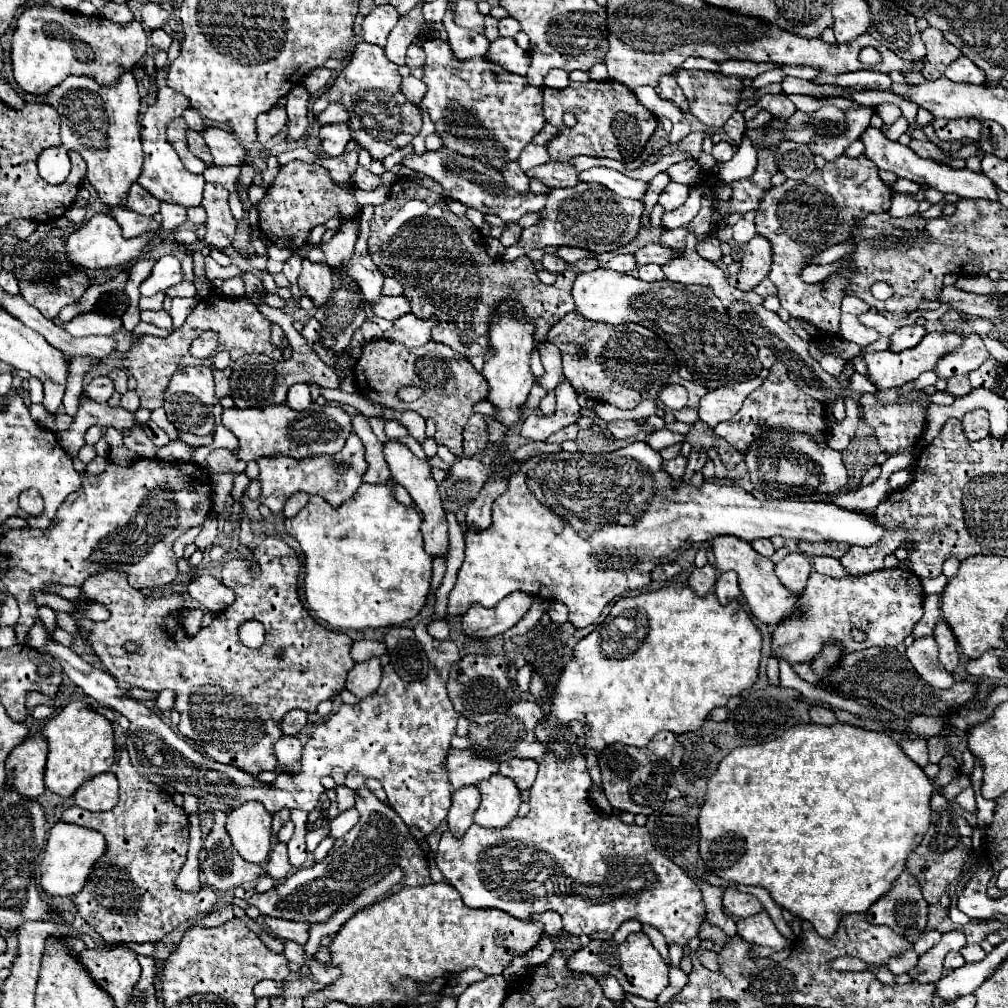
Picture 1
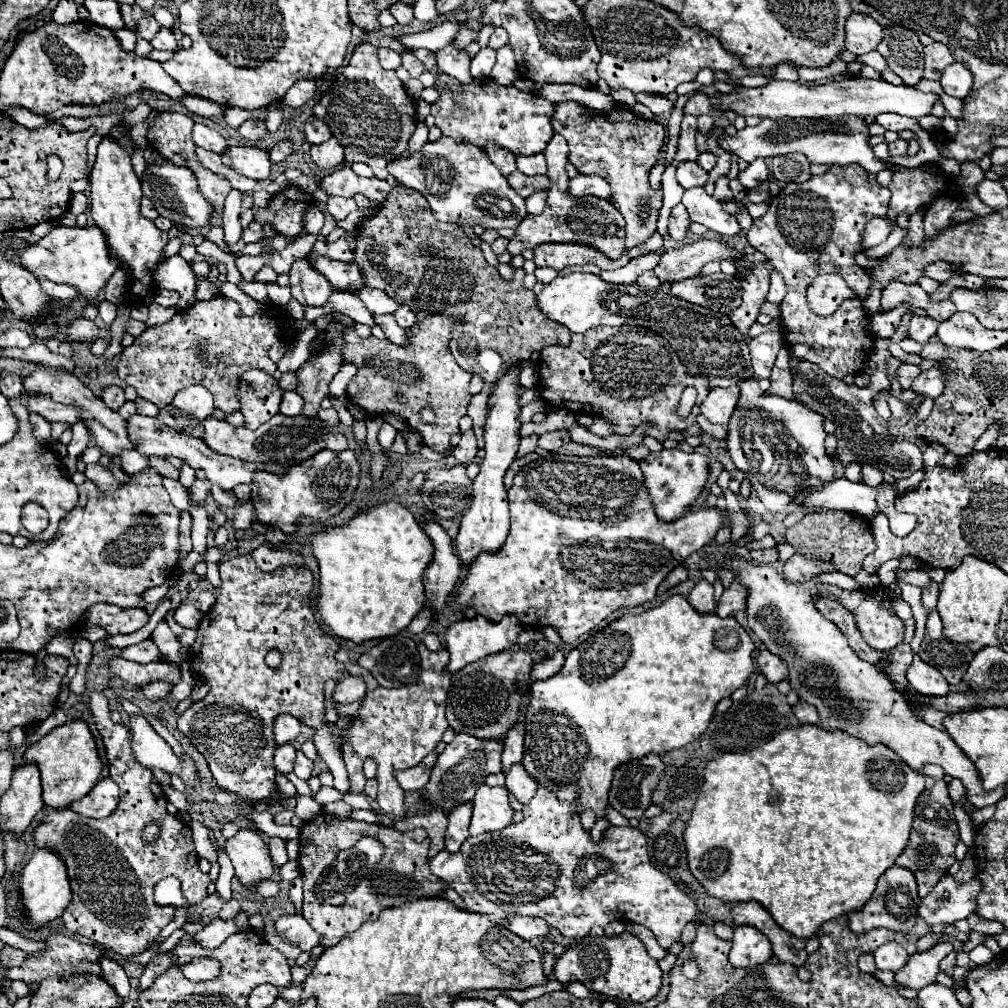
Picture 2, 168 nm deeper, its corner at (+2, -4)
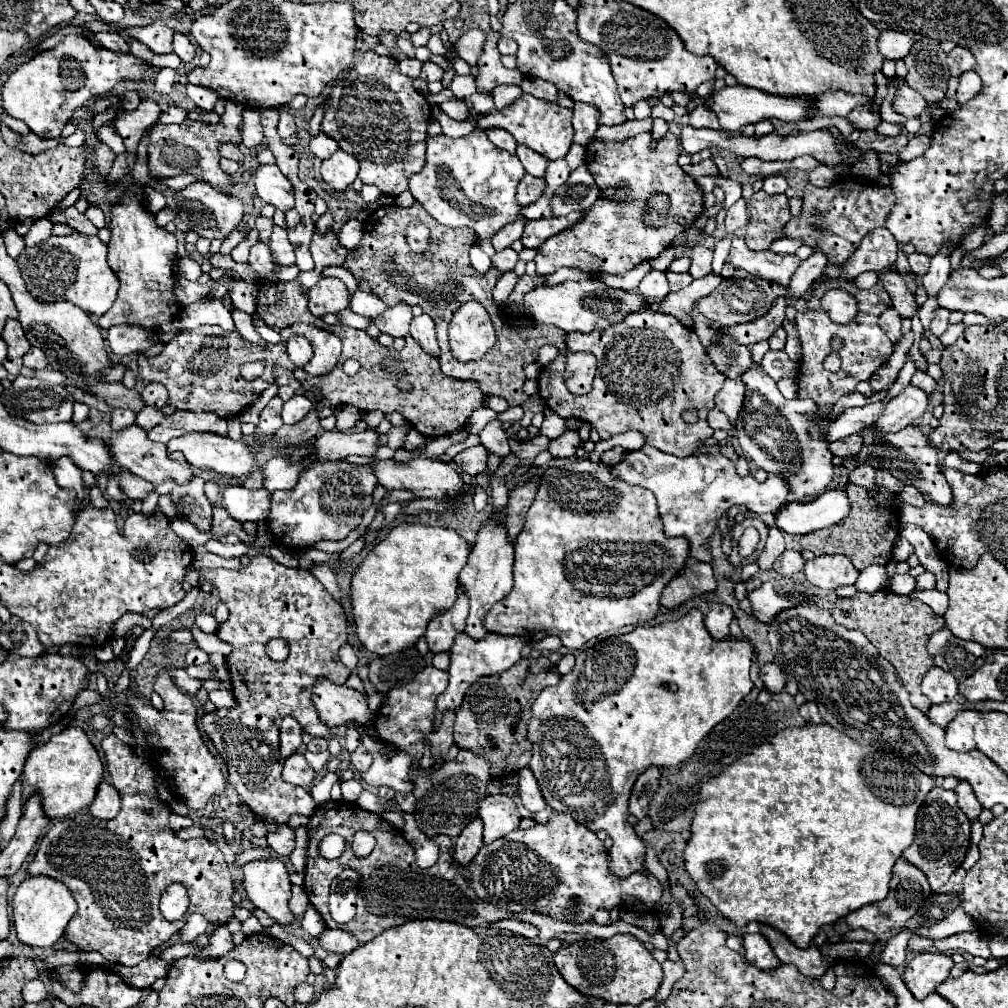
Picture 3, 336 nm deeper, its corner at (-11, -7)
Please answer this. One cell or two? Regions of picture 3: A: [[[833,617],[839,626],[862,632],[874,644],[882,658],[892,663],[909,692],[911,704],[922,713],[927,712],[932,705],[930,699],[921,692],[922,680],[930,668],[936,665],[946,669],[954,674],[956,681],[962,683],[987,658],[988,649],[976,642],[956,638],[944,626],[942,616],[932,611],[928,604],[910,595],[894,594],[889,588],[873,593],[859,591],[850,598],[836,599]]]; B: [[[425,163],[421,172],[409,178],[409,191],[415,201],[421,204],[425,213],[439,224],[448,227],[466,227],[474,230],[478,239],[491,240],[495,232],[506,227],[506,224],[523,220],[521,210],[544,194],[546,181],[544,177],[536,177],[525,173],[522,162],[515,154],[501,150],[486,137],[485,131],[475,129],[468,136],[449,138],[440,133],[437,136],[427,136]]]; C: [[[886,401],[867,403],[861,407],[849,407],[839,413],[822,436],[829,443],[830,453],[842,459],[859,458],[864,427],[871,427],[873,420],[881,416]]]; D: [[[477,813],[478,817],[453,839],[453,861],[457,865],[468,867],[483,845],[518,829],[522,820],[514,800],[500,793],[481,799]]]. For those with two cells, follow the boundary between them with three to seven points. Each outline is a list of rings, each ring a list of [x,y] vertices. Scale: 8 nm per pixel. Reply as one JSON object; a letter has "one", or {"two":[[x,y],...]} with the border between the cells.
{"A":{"two":[[944,626],[937,630],[927,642],[927,650],[935,664]]},"B":{"two":[[525,173],[517,183],[515,191],[515,199],[522,207]]},"C":{"two":[[860,433],[849,433],[829,443]]},"D":{"two":[[478,816],[482,823],[483,844]]}}

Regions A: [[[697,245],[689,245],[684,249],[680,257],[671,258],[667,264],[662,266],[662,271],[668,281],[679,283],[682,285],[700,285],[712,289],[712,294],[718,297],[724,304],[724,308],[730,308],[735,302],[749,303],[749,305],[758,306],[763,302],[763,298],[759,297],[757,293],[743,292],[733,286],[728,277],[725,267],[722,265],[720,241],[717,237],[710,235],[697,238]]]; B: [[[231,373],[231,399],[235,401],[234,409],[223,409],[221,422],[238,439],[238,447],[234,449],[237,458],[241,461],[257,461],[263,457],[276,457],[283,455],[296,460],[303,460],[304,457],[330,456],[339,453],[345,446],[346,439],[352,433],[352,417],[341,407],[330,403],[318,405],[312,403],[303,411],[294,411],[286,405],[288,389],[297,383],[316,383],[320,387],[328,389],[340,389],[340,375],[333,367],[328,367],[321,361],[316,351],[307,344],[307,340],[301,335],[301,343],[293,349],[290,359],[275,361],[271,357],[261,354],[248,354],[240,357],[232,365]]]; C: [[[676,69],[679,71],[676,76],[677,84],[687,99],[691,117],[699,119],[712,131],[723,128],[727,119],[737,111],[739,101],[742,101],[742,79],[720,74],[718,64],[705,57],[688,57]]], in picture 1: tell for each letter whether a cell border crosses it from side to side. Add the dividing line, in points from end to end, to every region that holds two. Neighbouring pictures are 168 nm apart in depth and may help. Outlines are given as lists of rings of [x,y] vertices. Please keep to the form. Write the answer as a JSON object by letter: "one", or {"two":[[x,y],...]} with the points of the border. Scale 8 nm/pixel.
{"A":{"two":[[696,251],[708,260],[721,265]]},"B":{"two":[[285,404],[269,404],[263,407],[247,408],[235,407]]},"C":{"two":[[679,71],[681,69],[704,69],[712,72],[715,71],[719,74]]}}

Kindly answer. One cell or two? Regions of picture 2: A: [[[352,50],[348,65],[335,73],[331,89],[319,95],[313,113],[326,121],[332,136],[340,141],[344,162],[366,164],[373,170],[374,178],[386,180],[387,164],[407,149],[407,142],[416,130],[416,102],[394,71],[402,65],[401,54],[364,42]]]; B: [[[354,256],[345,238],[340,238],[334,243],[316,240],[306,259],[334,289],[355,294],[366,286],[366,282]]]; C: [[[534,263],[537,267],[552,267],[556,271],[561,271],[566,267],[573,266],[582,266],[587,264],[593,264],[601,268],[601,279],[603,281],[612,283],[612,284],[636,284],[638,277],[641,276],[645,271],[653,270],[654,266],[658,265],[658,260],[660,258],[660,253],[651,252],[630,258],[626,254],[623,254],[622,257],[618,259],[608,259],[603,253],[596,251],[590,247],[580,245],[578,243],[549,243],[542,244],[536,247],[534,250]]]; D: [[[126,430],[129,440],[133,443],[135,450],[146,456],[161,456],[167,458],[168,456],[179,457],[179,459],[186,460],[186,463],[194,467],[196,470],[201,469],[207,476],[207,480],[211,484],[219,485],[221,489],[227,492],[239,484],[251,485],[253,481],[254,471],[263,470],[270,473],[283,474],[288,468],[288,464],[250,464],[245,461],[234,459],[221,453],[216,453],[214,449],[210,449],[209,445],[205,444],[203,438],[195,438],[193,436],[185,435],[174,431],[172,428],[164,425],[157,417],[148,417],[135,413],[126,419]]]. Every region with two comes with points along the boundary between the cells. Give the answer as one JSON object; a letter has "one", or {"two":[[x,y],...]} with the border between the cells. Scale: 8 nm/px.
{"A":{"two":[[377,48],[376,54],[379,63],[385,68],[393,70]]},"B":{"two":[[310,254],[316,253],[341,261],[354,261]]},"C":{"two":[[630,258],[623,266],[602,270]]},"D":"one"}

